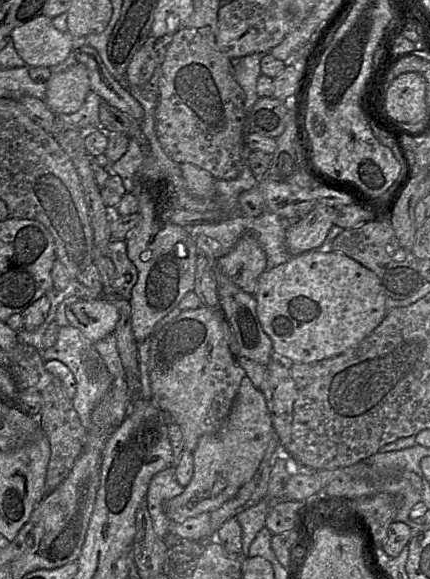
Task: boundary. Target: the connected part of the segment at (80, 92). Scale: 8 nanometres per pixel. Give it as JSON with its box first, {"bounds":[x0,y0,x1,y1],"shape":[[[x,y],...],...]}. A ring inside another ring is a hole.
{"bounds":[45,62,91,114],"shape":[[[76,62],[46,81],[45,102],[54,114],[71,114],[80,109],[91,92],[86,66]]]}

